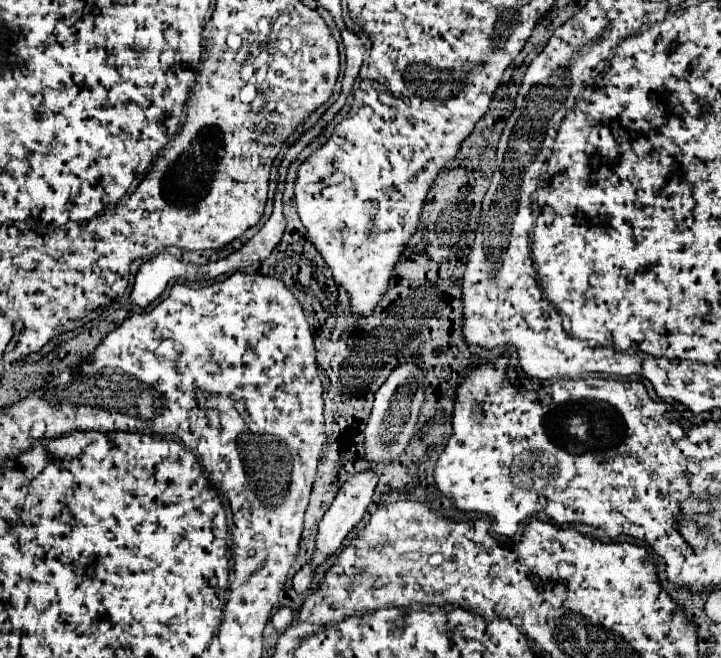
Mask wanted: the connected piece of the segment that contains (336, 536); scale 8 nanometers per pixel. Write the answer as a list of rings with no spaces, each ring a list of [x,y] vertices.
[[[360,471],[352,477],[348,477],[344,481],[344,485],[340,487],[340,491],[336,493],[330,509],[324,513],[322,521],[320,521],[320,531],[318,531],[318,537],[316,537],[316,551],[314,551],[314,557],[312,557],[312,563],[306,565],[304,569],[300,569],[296,575],[294,575],[294,589],[298,593],[304,593],[308,591],[310,583],[312,583],[312,573],[314,569],[326,561],[328,555],[332,555],[334,551],[338,551],[338,547],[342,545],[342,541],[346,539],[346,535],[360,523],[362,515],[366,513],[366,507],[370,505],[372,501],[372,495],[374,495],[374,487],[378,483],[378,475],[374,471]]]

